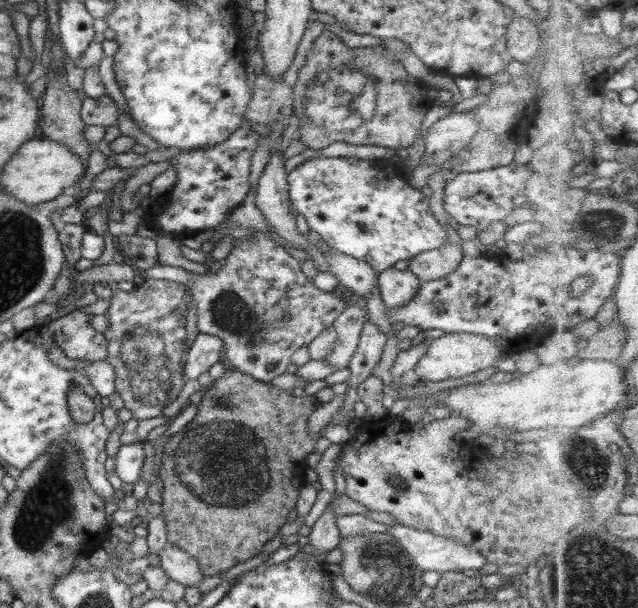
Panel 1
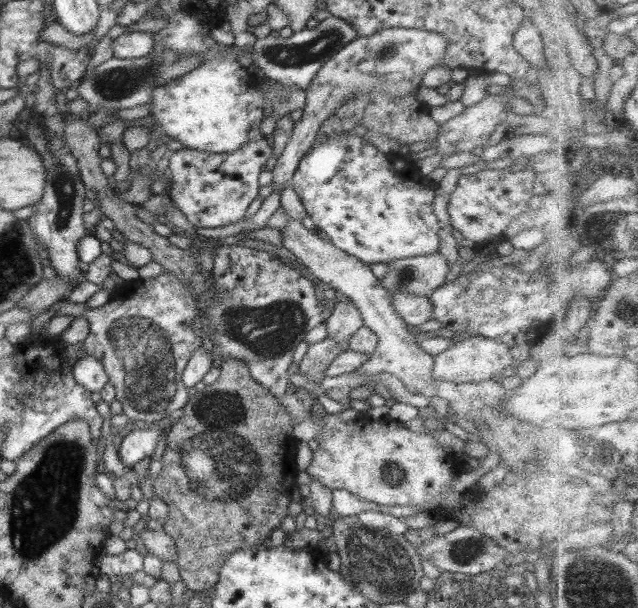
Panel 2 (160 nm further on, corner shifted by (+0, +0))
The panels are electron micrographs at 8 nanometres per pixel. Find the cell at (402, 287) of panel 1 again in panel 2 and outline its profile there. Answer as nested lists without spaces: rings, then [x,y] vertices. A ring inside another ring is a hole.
[[[403,290],[390,292],[392,307],[397,311],[401,320],[409,326],[421,326],[432,318],[432,310],[428,297],[415,294],[405,294]]]

